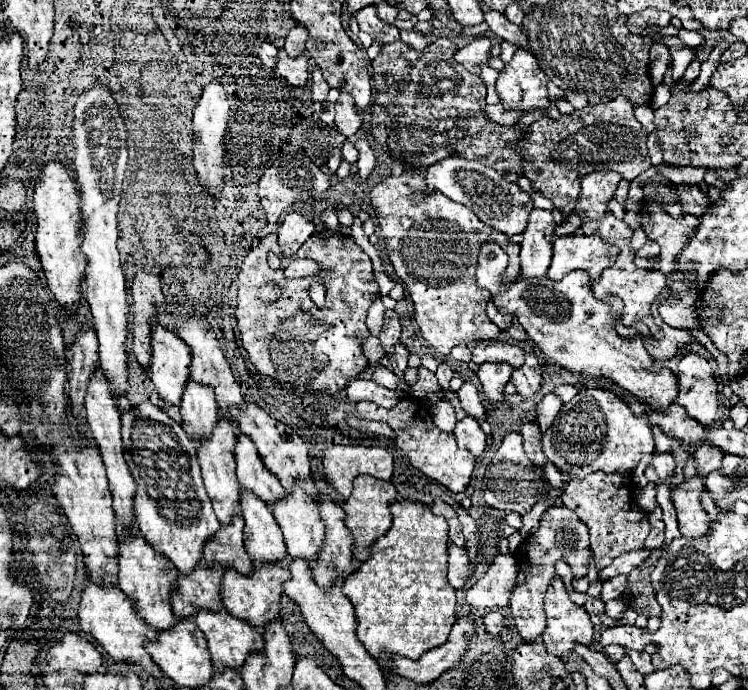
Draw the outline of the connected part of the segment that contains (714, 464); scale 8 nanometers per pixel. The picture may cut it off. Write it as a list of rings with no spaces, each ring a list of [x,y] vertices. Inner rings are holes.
[[[702,443],[696,453],[694,453],[694,459],[698,463],[698,471],[700,471],[700,477],[706,479],[706,475],[714,469],[720,467],[722,463],[722,457],[724,457],[724,451],[718,451],[718,447],[710,447],[710,443]]]

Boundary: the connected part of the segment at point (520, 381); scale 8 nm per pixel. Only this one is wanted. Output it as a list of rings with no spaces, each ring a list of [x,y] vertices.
[[[526,353],[526,361],[520,369],[512,371],[512,383],[522,397],[532,397],[542,387],[542,371],[534,353]]]

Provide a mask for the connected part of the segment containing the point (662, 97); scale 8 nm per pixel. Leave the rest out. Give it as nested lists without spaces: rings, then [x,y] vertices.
[[[664,83],[659,84],[654,90],[654,95],[650,103],[651,108],[656,110],[665,105],[669,101],[671,95],[672,92],[669,86]]]

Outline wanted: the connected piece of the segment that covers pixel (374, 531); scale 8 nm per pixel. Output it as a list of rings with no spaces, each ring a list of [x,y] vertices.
[[[358,475],[358,479],[354,479],[354,491],[350,495],[350,499],[346,499],[342,503],[342,509],[346,513],[344,525],[348,527],[348,531],[354,537],[354,557],[358,561],[366,561],[370,559],[370,547],[372,543],[386,535],[386,531],[390,529],[392,523],[392,515],[388,505],[396,499],[396,487],[390,481],[380,481],[376,477],[370,475]]]

